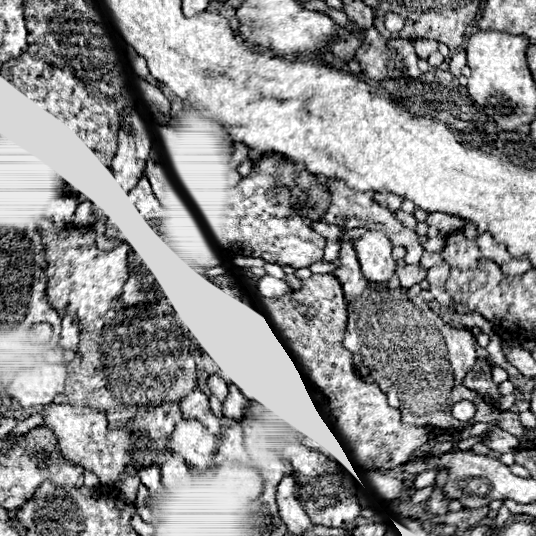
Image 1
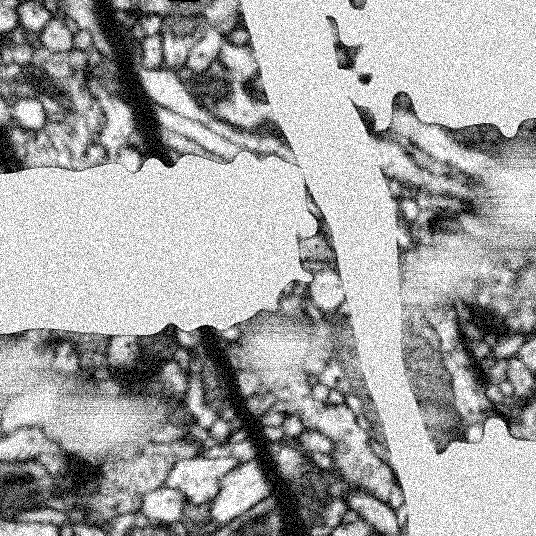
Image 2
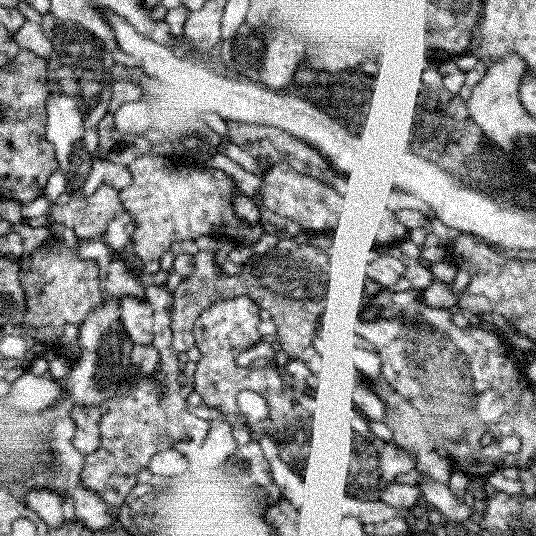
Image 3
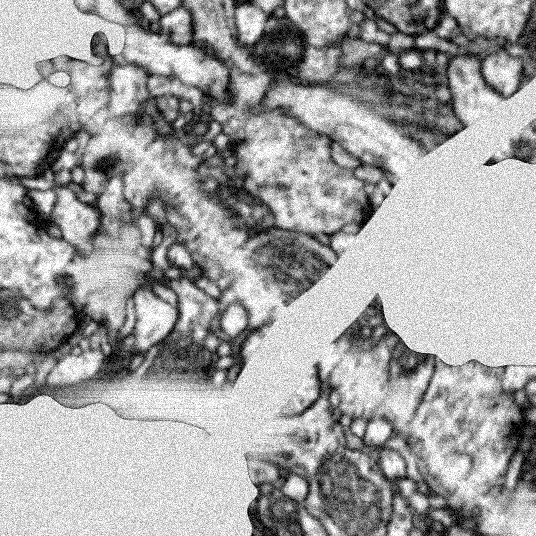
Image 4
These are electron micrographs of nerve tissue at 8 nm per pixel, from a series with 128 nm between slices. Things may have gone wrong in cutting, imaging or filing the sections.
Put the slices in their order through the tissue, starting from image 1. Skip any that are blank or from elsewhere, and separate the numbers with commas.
1, 2, 3, 4

